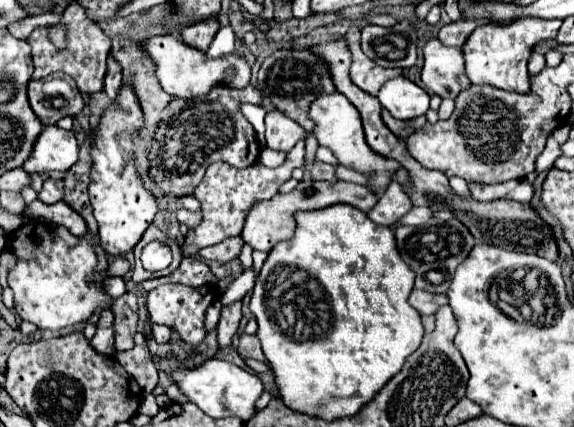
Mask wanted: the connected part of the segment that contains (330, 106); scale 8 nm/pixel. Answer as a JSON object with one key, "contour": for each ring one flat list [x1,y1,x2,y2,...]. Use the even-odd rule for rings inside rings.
{"contour":[[339,92,335,94,323,94,319,96,313,104,311,104,311,112,309,116,315,122,315,138,319,140,321,146,331,148,331,152,339,158,339,162,347,168,359,170,361,174,365,174,371,180,371,190,387,190,387,186,391,184,391,174,399,168,399,164,395,160,383,158,379,154,375,154,367,142,365,142,365,134,361,128,361,116,357,112,357,108]]}

